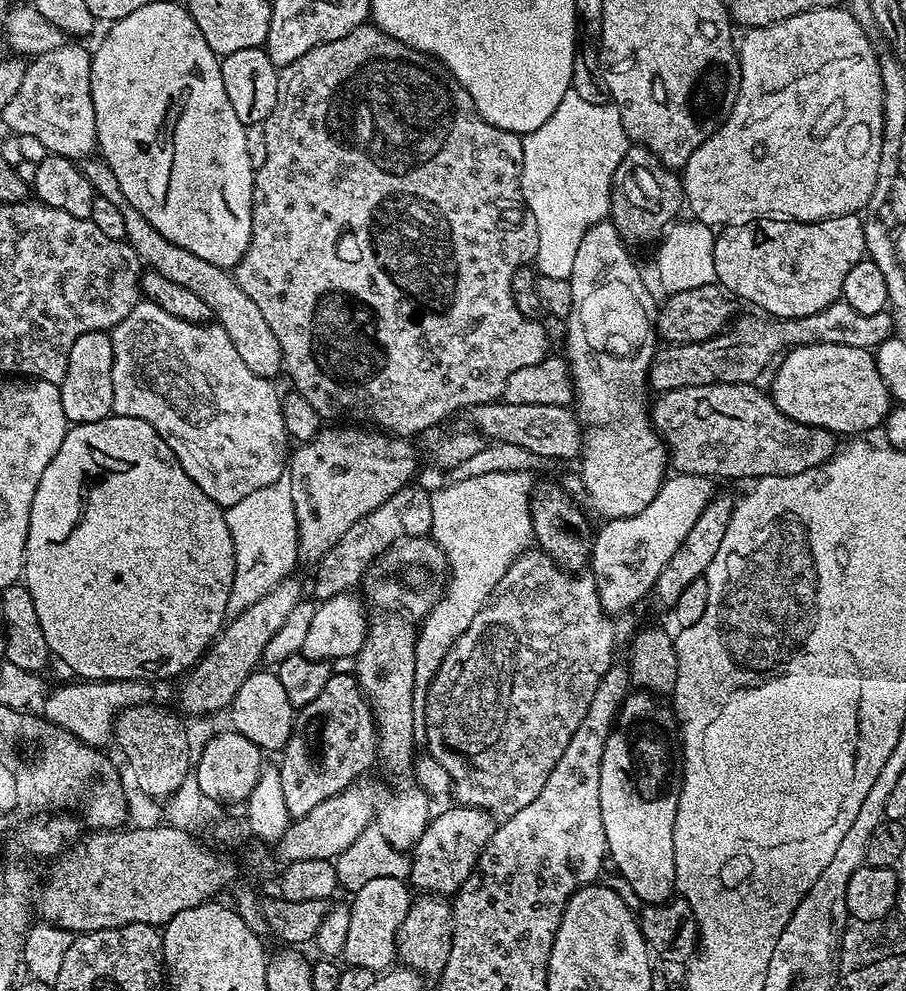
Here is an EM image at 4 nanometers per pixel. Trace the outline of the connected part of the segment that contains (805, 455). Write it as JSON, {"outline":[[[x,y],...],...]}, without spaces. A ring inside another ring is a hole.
{"outline":[[[755,383],[751,384],[707,384],[706,386],[686,386],[685,388],[675,388],[669,392],[661,392],[655,397],[654,403],[650,408],[650,419],[652,427],[660,433],[661,440],[664,441],[664,447],[668,449],[668,459],[671,467],[677,473],[685,472],[686,474],[694,474],[695,476],[707,476],[709,478],[717,478],[721,476],[724,480],[744,480],[747,476],[751,478],[759,478],[761,476],[789,476],[790,474],[802,474],[802,470],[810,470],[819,464],[825,464],[831,456],[836,455],[838,451],[837,433],[827,432],[824,428],[815,428],[814,426],[806,426],[802,422],[794,422],[794,418],[786,418],[786,414],[782,414],[778,410],[778,406],[773,402],[771,395],[767,391],[764,392]]]}

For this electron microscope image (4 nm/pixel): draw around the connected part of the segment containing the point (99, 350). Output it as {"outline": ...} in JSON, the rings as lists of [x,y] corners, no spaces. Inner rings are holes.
{"outline":[[[87,332],[82,334],[82,338],[78,338],[78,342],[74,342],[68,362],[63,367],[64,380],[60,384],[62,410],[66,410],[69,425],[98,422],[102,418],[113,415],[113,366],[114,350],[108,332]]]}

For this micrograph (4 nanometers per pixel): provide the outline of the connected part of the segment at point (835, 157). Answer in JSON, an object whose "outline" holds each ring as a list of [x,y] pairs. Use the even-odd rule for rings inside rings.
{"outline":[[[837,6],[835,8],[815,8],[809,12],[803,12],[797,16],[791,16],[785,20],[779,20],[777,24],[768,24],[765,28],[748,28],[745,31],[744,41],[741,39],[738,44],[738,51],[740,53],[740,84],[739,92],[735,98],[735,104],[732,107],[732,111],[729,112],[723,124],[708,137],[706,142],[702,142],[702,146],[698,146],[698,150],[694,150],[694,154],[690,154],[690,158],[684,164],[682,169],[682,183],[684,186],[684,198],[686,201],[687,211],[690,212],[697,221],[711,226],[727,226],[733,222],[739,221],[741,218],[783,218],[798,220],[804,223],[816,220],[827,220],[830,217],[840,217],[855,215],[860,211],[863,211],[869,202],[869,198],[872,194],[872,190],[875,188],[875,180],[878,178],[878,164],[880,164],[880,152],[881,152],[881,140],[883,134],[883,84],[881,82],[881,70],[879,55],[875,54],[871,42],[868,40],[866,34],[867,31],[857,19],[853,16],[849,9]]]}

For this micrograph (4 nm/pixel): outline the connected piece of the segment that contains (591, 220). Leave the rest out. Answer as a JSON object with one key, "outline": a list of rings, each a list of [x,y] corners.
{"outline":[[[574,90],[565,94],[542,126],[523,133],[520,189],[538,226],[534,268],[541,277],[549,281],[571,277],[582,234],[605,219],[613,207],[612,180],[617,179],[618,166],[629,151],[630,141],[616,105],[586,102]]]}

